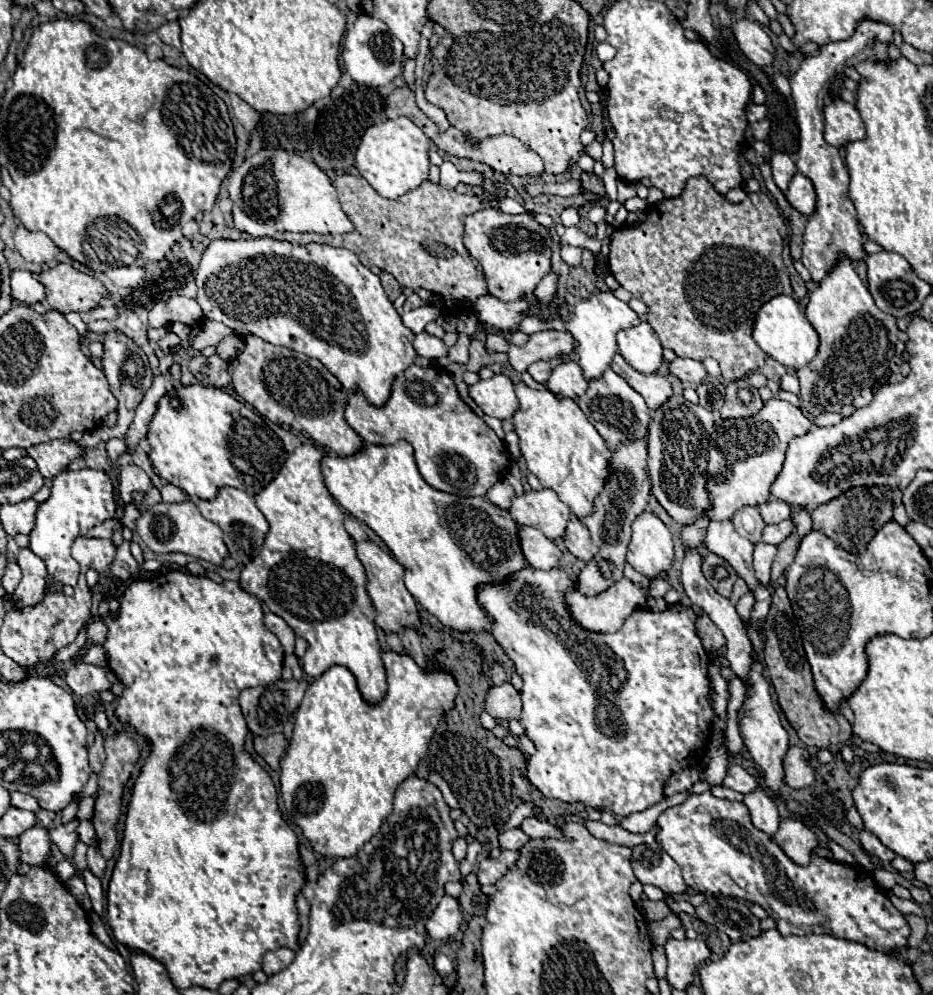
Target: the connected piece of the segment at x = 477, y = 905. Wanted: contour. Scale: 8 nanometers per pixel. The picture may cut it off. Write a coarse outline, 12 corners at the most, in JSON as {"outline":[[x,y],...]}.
{"outline":[[475,874],[463,882],[461,908],[471,916],[485,916],[489,898]]}

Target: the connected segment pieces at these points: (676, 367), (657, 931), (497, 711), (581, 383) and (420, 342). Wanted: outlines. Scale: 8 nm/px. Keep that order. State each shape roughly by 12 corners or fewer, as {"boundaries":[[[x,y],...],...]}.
{"boundaries":[[[677,358],[669,364],[683,384],[707,380],[707,370],[699,360]],[[677,914],[649,922],[649,936],[655,946],[663,946],[675,928],[681,928]],[[509,684],[491,686],[485,712],[495,720],[521,714],[521,696]],[[575,360],[559,364],[547,380],[557,398],[585,394],[587,380]],[[425,334],[415,336],[413,346],[419,356],[437,360],[449,348],[441,338]]]}

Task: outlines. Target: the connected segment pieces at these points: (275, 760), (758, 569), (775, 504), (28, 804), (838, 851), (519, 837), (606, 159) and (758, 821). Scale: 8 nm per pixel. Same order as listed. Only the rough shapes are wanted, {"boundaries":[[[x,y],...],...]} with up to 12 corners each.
{"boundaries":[[[283,734],[255,736],[253,748],[279,770],[279,758],[287,748]],[[759,542],[755,546],[755,576],[769,584],[771,562],[777,546]],[[781,500],[761,504],[767,524],[779,524],[791,516],[791,506]],[[23,792],[11,794],[11,804],[21,810],[39,812],[39,802]],[[831,840],[835,861],[850,866],[857,863],[850,852]],[[521,828],[505,830],[499,836],[501,848],[519,850],[531,838]],[[611,140],[603,142],[601,162],[605,168],[615,166],[615,152]],[[763,786],[745,794],[753,826],[773,838],[781,818]]]}

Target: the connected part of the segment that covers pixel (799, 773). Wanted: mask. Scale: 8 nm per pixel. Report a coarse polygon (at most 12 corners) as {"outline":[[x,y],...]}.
{"outline":[[789,746],[783,758],[785,782],[807,788],[815,782],[815,768],[805,750]]}

